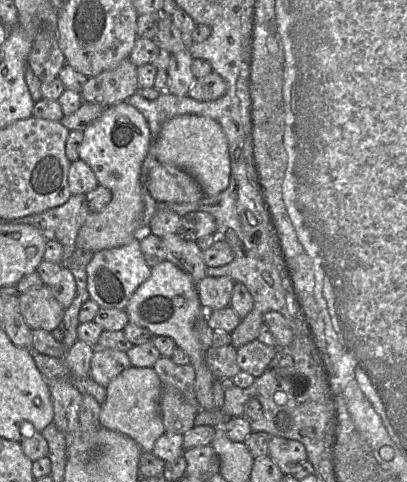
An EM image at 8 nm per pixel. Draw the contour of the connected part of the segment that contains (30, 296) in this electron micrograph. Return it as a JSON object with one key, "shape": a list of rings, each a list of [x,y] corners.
{"shape":[[[50,287],[31,290],[18,295],[21,314],[32,330],[48,332],[61,327],[65,309],[54,297]]]}

